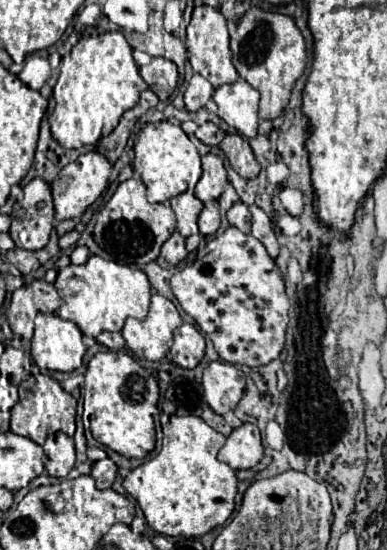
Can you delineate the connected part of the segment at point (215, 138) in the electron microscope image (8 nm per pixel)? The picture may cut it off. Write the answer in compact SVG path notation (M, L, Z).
M203 123L203 125L199 125L199 129L195 131L195 137L201 141L201 143L205 143L205 145L211 145L211 147L215 147L215 145L219 145L221 141L223 141L223 137L225 137L225 133L217 127L217 125L213 125L213 123Z

